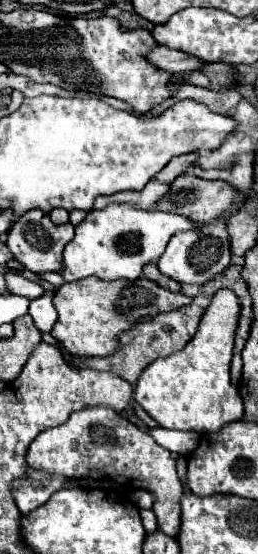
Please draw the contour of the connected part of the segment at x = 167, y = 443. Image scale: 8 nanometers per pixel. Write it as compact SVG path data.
M155 427L149 431L153 435L153 439L169 449L171 453L177 453L177 455L183 455L187 457L189 453L193 453L193 449L197 447L199 443L199 435L193 433L193 431L171 431L171 429L163 429L163 427Z

